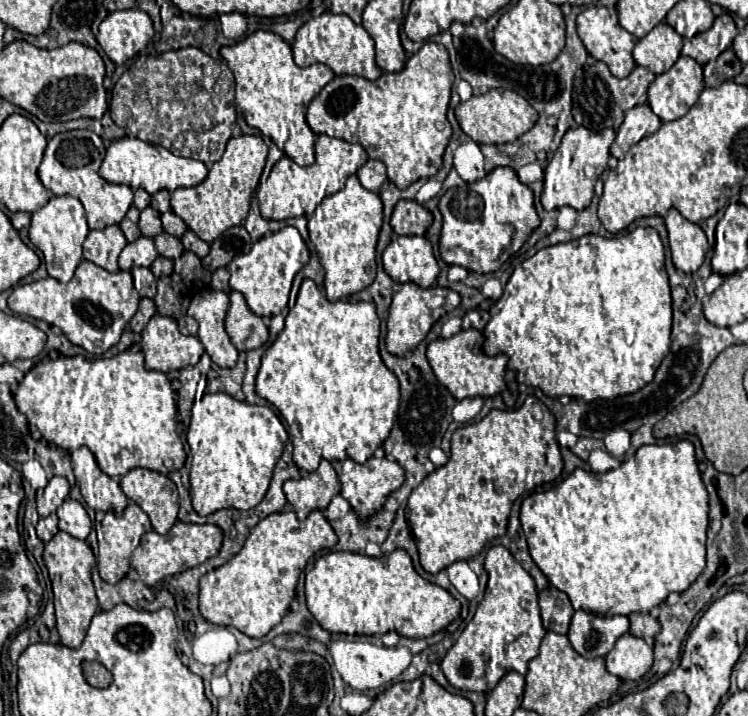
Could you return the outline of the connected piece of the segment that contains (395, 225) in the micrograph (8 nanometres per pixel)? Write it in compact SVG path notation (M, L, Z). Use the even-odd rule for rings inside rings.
M400 200L392 212L390 226L398 236L424 236L432 224L432 214L414 200Z

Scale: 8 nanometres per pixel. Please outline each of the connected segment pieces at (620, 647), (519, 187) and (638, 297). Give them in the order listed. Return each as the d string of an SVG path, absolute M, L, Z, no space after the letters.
M624 634L606 654L606 670L620 680L638 680L652 668L652 646L642 638Z
M494 168L482 180L450 188L440 198L444 218L440 234L440 258L476 274L496 272L538 228L534 194L524 186L512 168Z
M636 228L628 234L620 234L620 236L612 236L612 238L586 234L582 238L570 240L570 242L542 248L532 258L524 260L512 272L510 280L504 286L502 298L490 308L490 322L484 328L484 352L488 356L506 354L510 358L508 368L518 374L518 382L540 388L546 396L552 396L552 398L570 396L570 398L582 398L586 402L612 400L612 398L618 398L624 394L638 392L642 386L646 386L654 378L660 362L670 352L670 328L672 328L672 300L670 300L668 274L664 268L664 246L662 246L658 232L654 228Z

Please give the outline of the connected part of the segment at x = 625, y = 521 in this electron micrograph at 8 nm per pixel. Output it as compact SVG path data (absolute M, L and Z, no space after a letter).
M680 440L676 444L652 444L652 446L638 448L632 458L624 460L614 470L608 470L604 474L594 474L594 472L586 472L586 470L576 468L564 482L560 482L552 490L530 494L522 502L520 524L524 530L532 560L544 572L544 576L548 578L548 582L554 588L568 594L574 610L584 610L584 612L592 612L598 616L616 616L616 614L628 616L632 612L648 614L654 606L660 606L668 598L670 592L682 594L702 574L702 570L706 566L704 554L706 554L706 530L708 530L708 492L706 492L702 478L700 478L700 470L698 470L696 458L694 458L692 442Z

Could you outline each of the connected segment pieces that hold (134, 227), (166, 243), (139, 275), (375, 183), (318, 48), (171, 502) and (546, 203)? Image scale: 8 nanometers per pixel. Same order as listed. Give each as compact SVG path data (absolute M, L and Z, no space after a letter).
M130 206L130 210L128 210L128 214L124 216L124 220L118 224L120 228L122 228L122 232L124 232L124 236L126 236L126 240L128 242L134 242L134 240L138 240L140 238L140 230L138 230L138 208L136 206Z
M166 232L158 234L154 238L154 244L156 244L156 250L160 256L164 258L170 258L170 260L176 260L182 256L182 242L176 238L176 236L170 236Z
M132 268L133 284L142 298L154 298L156 296L156 278L150 272L150 268Z
M368 160L358 172L356 172L358 180L362 182L362 186L370 192L380 192L382 184L386 182L386 168L380 160Z
M324 12L318 18L312 18L306 24L302 24L296 32L292 52L294 52L294 62L298 66L310 66L320 62L332 68L336 76L350 74L366 80L378 80L382 74L374 60L374 40L360 24L354 24L346 14Z
M134 468L120 478L120 488L148 514L158 534L170 532L178 518L178 490L168 476L148 468Z
M576 126L564 134L564 140L556 150L556 156L552 156L552 160L544 170L544 188L540 196L544 210L556 210L562 206L584 210L590 204L594 196L594 184L606 170L610 158L610 144L614 142L614 138L616 132L612 128L606 128L602 132L592 132L584 126Z

